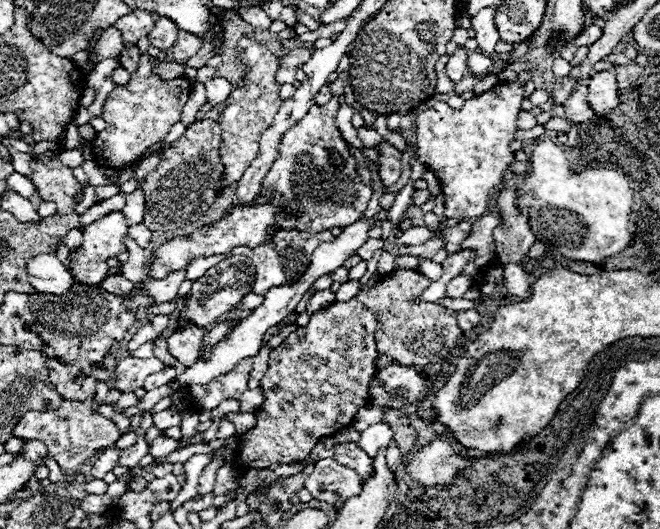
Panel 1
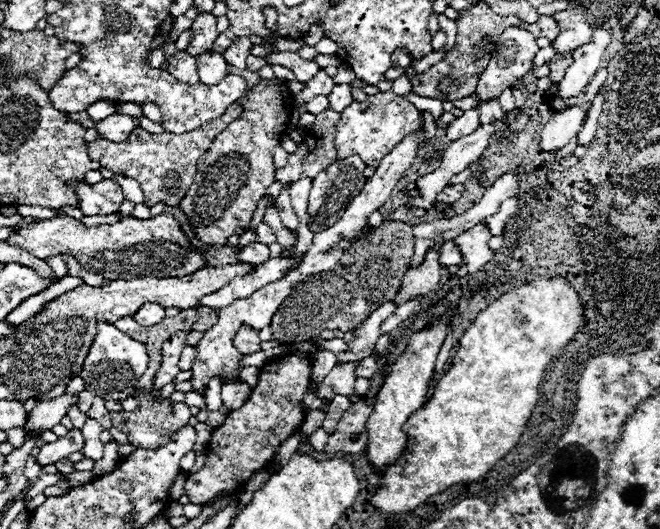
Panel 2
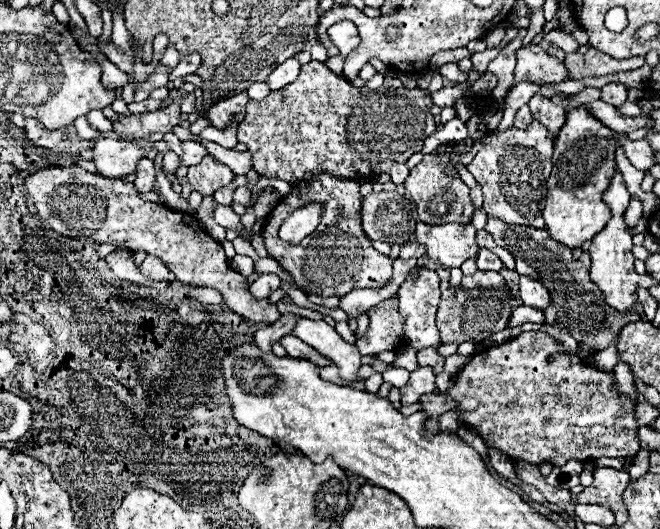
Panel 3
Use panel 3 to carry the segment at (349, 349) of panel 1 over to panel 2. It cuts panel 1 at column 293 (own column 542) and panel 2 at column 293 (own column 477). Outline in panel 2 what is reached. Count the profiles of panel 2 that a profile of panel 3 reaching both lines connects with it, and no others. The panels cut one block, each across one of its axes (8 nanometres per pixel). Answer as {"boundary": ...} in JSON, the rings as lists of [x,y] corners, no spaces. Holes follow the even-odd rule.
{"boundary":[[[288,354],[284,358],[276,358],[276,360],[266,362],[266,366],[262,366],[260,380],[254,386],[248,402],[238,410],[230,410],[224,424],[218,426],[212,432],[210,444],[206,448],[206,464],[198,472],[188,474],[186,484],[184,484],[184,494],[188,496],[188,500],[192,504],[206,504],[208,500],[212,500],[212,498],[216,498],[216,496],[220,496],[220,494],[224,494],[228,490],[236,490],[236,488],[244,486],[248,482],[248,478],[256,470],[260,470],[266,462],[270,462],[274,458],[278,446],[288,436],[292,436],[304,422],[302,398],[306,394],[308,384],[310,384],[310,362],[308,360],[302,360],[302,358],[294,356],[294,354]]]}

